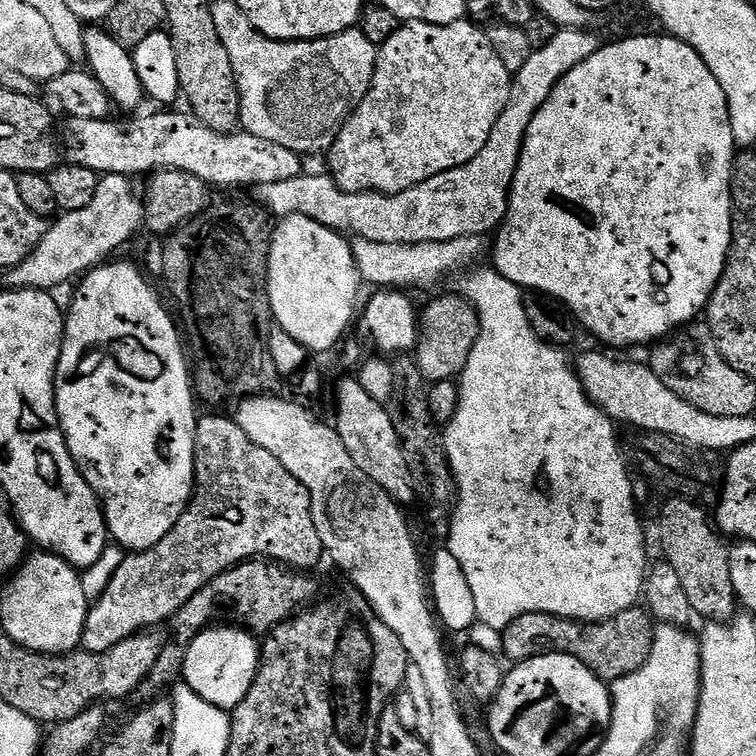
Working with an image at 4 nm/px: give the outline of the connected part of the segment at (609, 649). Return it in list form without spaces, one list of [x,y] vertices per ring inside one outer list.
[[[640,606],[630,610],[622,610],[622,614],[618,614],[609,620],[595,622],[567,620],[565,616],[555,616],[545,612],[531,612],[514,618],[514,622],[510,622],[510,626],[503,628],[504,646],[502,652],[504,656],[505,654],[508,655],[512,662],[538,658],[546,654],[566,654],[578,658],[578,662],[582,662],[582,666],[589,668],[599,680],[611,682],[634,674],[646,662],[646,658],[650,658],[653,631],[654,621],[651,615]]]

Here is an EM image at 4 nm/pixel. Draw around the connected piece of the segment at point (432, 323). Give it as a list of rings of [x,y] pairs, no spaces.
[[[459,294],[440,296],[429,302],[418,316],[418,335],[414,349],[414,359],[422,378],[426,382],[437,380],[456,380],[463,372],[466,362],[470,358],[470,350],[474,350],[474,342],[478,342],[480,333],[480,319],[471,302]]]

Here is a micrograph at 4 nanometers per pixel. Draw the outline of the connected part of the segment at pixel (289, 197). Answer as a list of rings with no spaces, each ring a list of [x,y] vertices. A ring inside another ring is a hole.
[[[566,28],[557,31],[546,46],[532,51],[530,58],[526,58],[526,66],[513,75],[510,102],[506,102],[506,110],[502,110],[498,122],[494,122],[494,130],[490,130],[486,146],[482,146],[482,150],[478,150],[478,154],[462,166],[446,170],[393,196],[381,192],[343,192],[332,181],[331,175],[301,174],[286,178],[286,182],[255,185],[255,199],[273,217],[305,216],[357,240],[383,244],[429,244],[467,236],[487,237],[487,232],[492,234],[499,229],[508,212],[508,195],[520,161],[526,130],[530,130],[534,114],[538,114],[546,98],[550,98],[554,86],[558,86],[566,73],[574,70],[578,62],[586,62],[586,58],[596,52],[598,41],[590,33],[588,30]]]

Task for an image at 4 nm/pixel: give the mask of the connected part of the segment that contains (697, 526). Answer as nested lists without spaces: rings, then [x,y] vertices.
[[[675,498],[663,502],[664,509],[660,512],[660,548],[664,551],[663,559],[674,566],[678,573],[682,590],[686,590],[686,598],[690,598],[693,613],[697,617],[705,616],[704,620],[708,622],[732,620],[737,615],[738,605],[734,586],[730,582],[729,545],[701,505]]]

